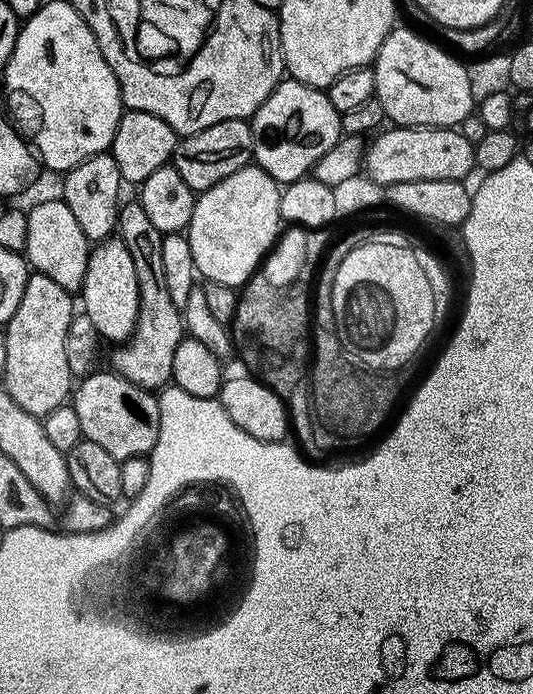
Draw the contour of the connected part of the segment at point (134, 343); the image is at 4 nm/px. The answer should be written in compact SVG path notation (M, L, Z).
M139 202L125 203L119 209L118 238L130 250L130 258L134 258L134 267L137 268L138 290L140 291L139 323L132 339L127 341L130 350L124 349L124 372L121 377L138 385L144 382L144 388L156 390L156 387L165 387L170 379L166 374L173 370L174 356L177 346L174 338L168 338L166 332L158 332L152 328L164 326L178 326L178 321L183 318L180 309L170 298L170 291L166 284L165 263L162 260L162 250L165 235L154 226L150 214L146 214L146 206Z

